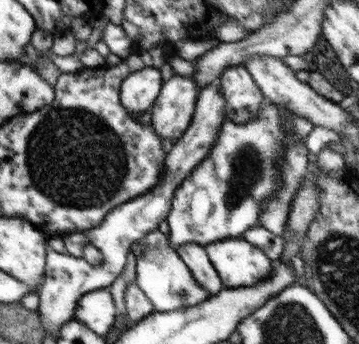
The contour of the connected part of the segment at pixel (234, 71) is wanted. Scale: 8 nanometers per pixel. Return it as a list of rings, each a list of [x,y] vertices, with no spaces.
[[[235,65],[224,69],[217,81],[227,119],[247,123],[259,117],[266,99],[245,66]]]

